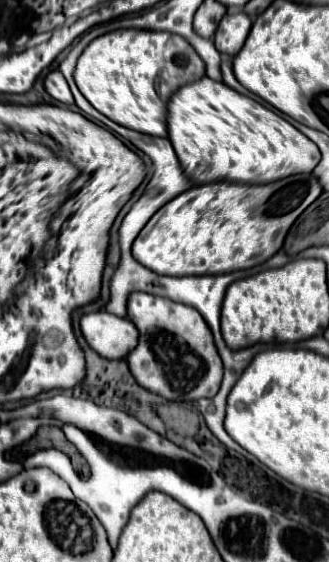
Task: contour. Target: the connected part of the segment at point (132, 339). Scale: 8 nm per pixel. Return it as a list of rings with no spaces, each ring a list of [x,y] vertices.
[[[108,311],[82,315],[80,329],[88,345],[106,359],[126,359],[138,343],[138,331],[130,319],[120,319]]]

